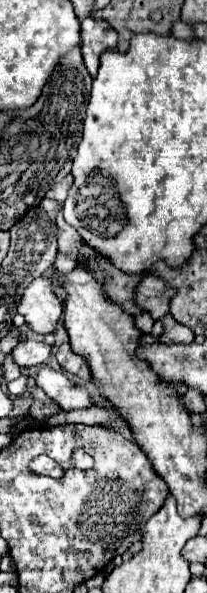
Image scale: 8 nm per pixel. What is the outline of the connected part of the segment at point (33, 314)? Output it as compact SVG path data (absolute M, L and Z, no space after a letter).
M48 273L36 277L30 285L26 285L18 301L18 313L26 319L32 331L42 335L54 331L62 315L62 303L54 295L54 285Z

